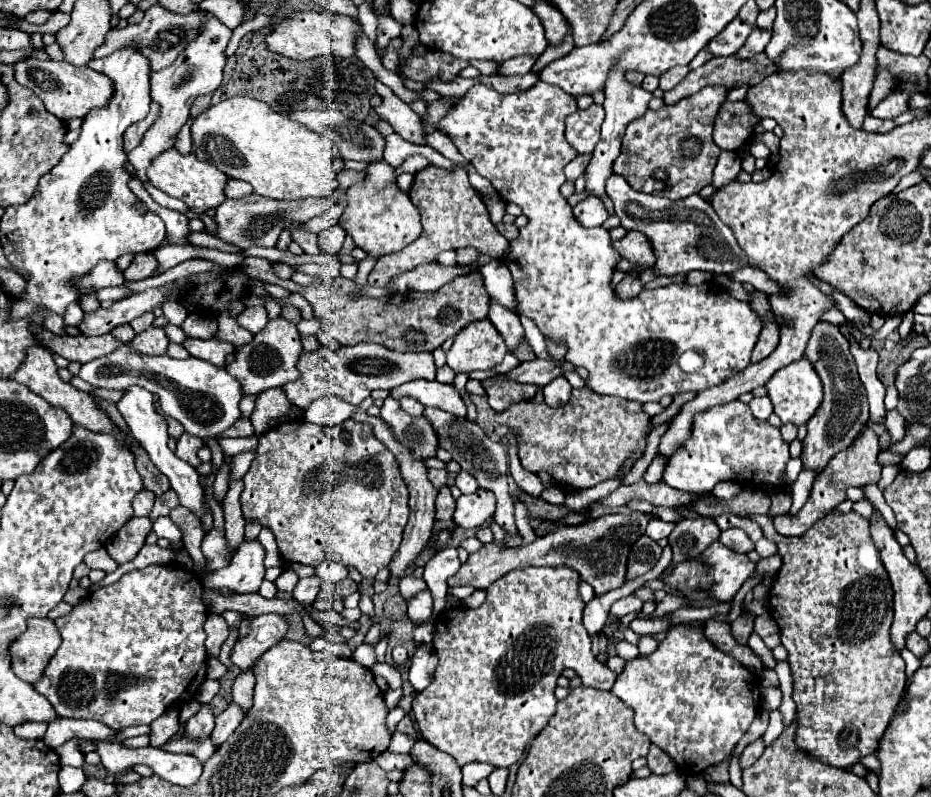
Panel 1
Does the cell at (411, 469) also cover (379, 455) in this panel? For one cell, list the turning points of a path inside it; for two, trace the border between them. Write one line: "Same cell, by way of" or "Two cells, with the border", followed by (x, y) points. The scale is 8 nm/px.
Two cells, with the border (353, 417), (359, 422), (370, 424), (376, 437), (385, 443), (385, 446), (393, 452), (399, 461), (400, 471), (409, 493), (410, 514), (406, 524)

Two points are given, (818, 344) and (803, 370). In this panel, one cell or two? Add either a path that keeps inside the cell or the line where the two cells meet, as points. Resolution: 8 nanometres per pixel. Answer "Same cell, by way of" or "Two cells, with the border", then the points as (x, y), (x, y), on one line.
Two cells, with the border (804, 357), (807, 357), (813, 363), (819, 378), (822, 380), (824, 390), (824, 398), (820, 409), (817, 410), (816, 415), (807, 424)

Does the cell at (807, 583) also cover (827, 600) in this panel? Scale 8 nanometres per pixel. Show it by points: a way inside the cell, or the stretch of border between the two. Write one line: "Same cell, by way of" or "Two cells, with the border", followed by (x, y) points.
Same cell, by way of (817, 590)

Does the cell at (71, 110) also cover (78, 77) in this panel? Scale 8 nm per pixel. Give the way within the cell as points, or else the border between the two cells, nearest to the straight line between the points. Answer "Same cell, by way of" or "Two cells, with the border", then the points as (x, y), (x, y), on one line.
Same cell, by way of (83, 94)

